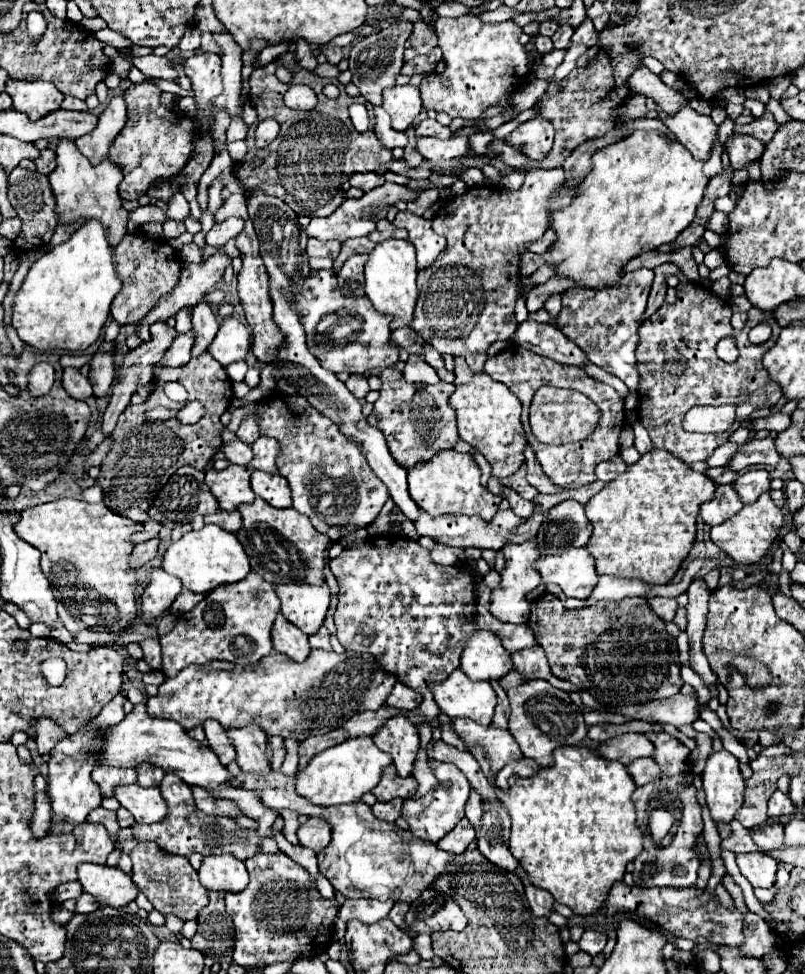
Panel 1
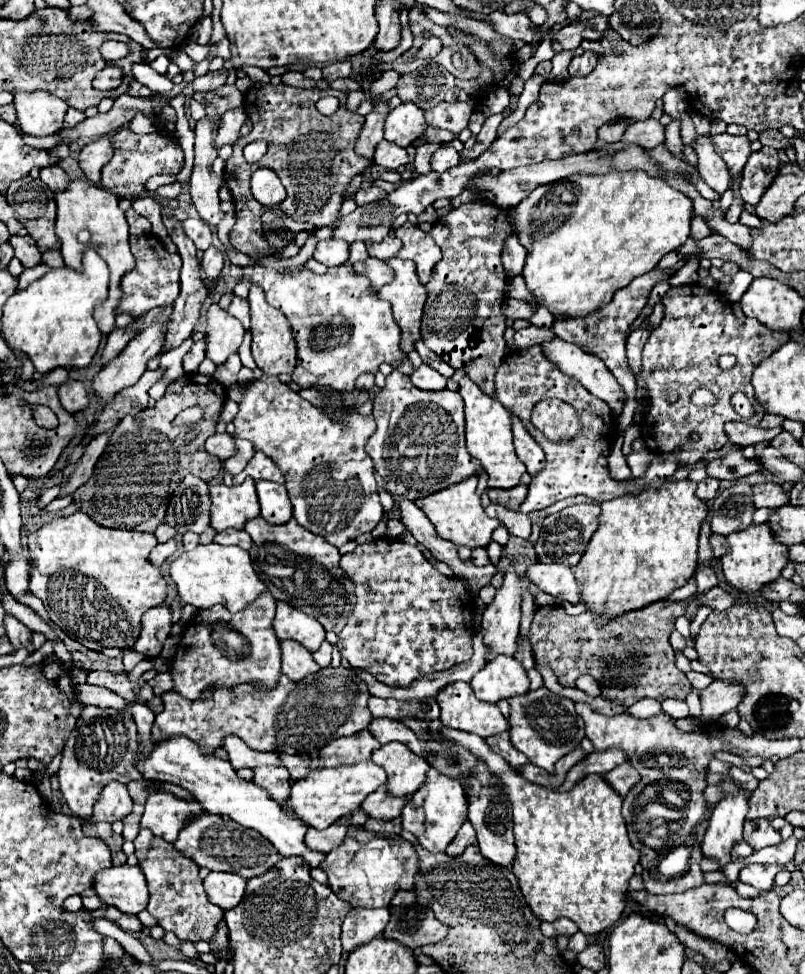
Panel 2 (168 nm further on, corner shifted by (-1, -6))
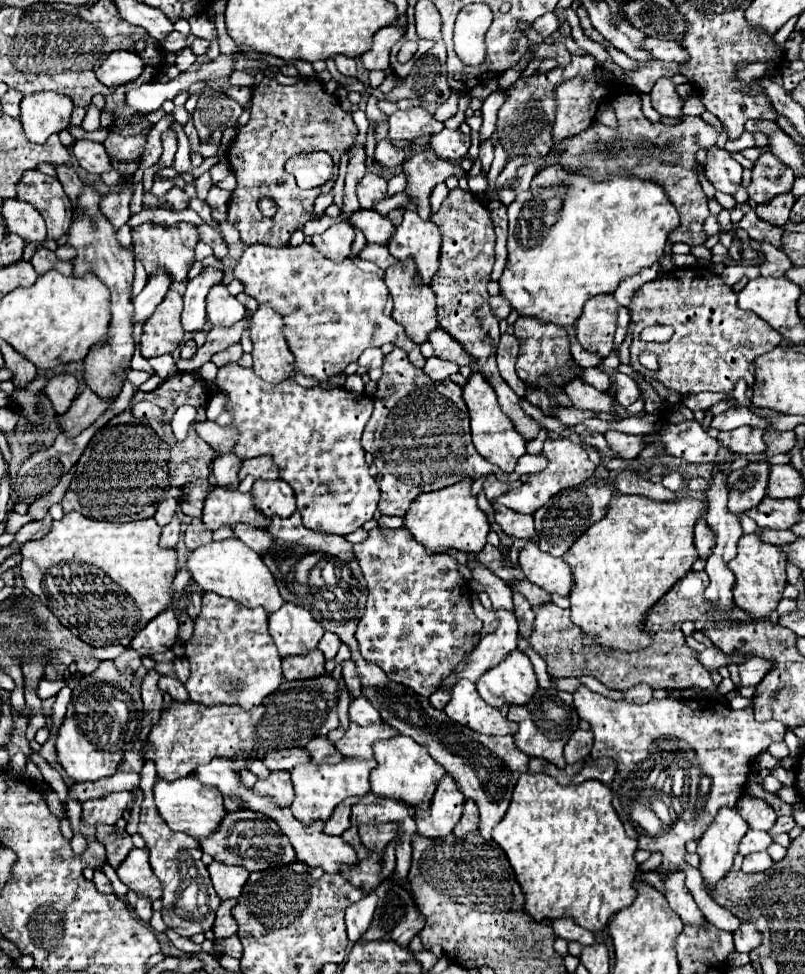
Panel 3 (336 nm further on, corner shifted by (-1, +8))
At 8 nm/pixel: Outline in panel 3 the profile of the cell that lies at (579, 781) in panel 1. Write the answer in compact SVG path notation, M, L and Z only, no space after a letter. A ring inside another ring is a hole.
M522 773L504 819L492 831L494 841L504 849L520 887L526 895L526 911L536 919L570 915L588 931L600 931L608 919L636 899L632 881L638 873L634 853L638 841L626 837L624 825L612 807L612 789L592 779L580 785L558 785L546 773Z

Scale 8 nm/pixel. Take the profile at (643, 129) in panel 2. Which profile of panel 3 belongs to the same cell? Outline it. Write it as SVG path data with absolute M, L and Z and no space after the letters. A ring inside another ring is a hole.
M660 79L656 81L650 99L654 109L664 115L664 117L680 117L682 115L682 99L676 95L676 85L672 83L672 79Z

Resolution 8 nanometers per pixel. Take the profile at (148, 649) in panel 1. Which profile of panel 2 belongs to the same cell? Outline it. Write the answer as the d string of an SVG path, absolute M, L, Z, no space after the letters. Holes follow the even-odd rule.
M158 673L158 677L154 677L148 683L154 689L154 695L164 695L168 691L174 691L174 681L172 681L170 673Z

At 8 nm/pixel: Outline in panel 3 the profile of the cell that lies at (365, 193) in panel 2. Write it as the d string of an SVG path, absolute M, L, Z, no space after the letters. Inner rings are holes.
M366 173L362 177L362 181L358 183L358 187L356 187L356 193L358 193L360 207L362 209L372 209L376 199L386 197L386 179L380 177L380 175Z

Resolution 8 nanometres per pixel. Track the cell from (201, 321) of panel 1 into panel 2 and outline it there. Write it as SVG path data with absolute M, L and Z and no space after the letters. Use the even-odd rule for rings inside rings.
M204 339L202 341L196 341L190 351L184 355L184 371L186 373L196 373L198 371L198 365L204 361L206 353L204 353Z

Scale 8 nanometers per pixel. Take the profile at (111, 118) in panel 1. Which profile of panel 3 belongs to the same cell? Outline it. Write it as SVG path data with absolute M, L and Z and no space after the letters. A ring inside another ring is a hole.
M78 139L74 143L72 151L74 151L74 157L78 159L80 167L84 167L88 173L102 175L102 173L112 169L112 163L110 163L102 143L94 143L94 141L88 141L88 139Z

